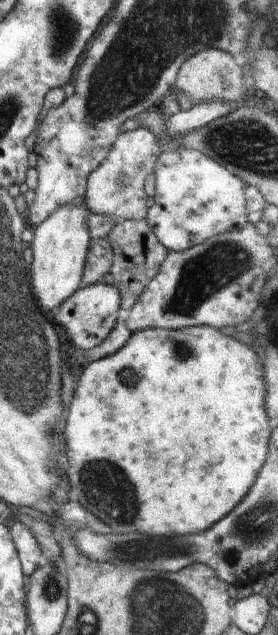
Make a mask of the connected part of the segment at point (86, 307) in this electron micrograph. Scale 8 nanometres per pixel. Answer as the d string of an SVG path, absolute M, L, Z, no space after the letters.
M94 283L69 296L56 310L52 322L57 325L69 344L88 350L101 344L121 321L123 312L119 290L114 285Z

